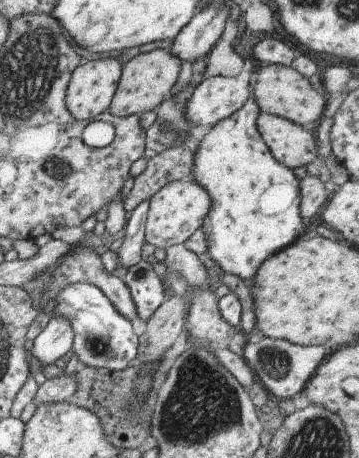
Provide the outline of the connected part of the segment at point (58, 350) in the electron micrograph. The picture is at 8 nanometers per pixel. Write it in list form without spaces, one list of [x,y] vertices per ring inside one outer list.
[[[67,317],[50,319],[47,327],[34,339],[29,353],[40,362],[40,370],[34,375],[41,385],[46,380],[45,369],[65,355],[73,345],[73,327]]]

